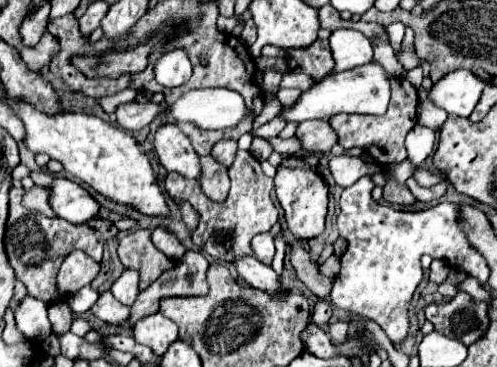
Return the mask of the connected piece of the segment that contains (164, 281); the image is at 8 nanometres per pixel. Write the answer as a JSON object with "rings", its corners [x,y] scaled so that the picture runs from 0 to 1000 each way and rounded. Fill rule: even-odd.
{"rings":[[[374,684],[370,711],[350,733],[330,738],[294,793],[286,793],[274,826],[262,837],[270,880],[286,864],[310,858],[322,842],[322,815],[330,809],[398,809],[419,798],[419,706],[402,684]]]}

